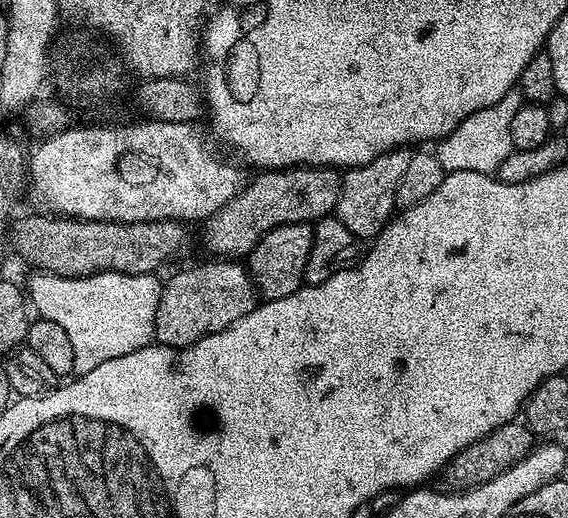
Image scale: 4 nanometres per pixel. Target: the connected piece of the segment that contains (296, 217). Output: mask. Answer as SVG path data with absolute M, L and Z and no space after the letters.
M294 165L292 169L261 171L231 203L204 222L206 254L217 259L245 259L259 239L280 225L316 223L336 210L342 174L324 165Z

